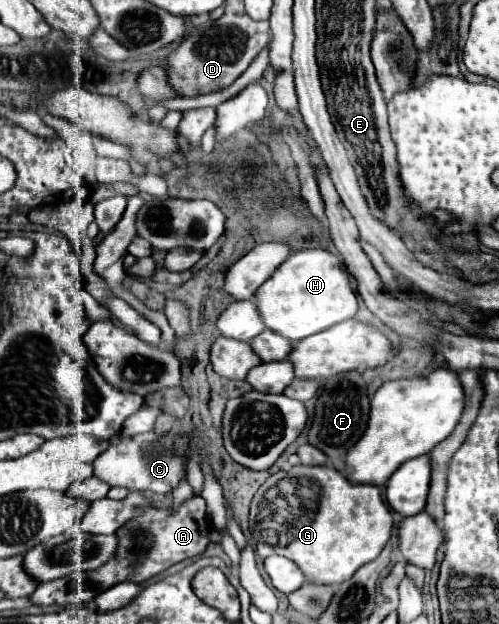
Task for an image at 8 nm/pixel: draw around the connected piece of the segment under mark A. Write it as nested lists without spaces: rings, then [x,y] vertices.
[[[191,497],[183,501],[175,511],[171,509],[159,509],[159,507],[149,507],[149,511],[143,511],[137,519],[129,519],[125,527],[117,529],[117,555],[109,559],[109,563],[103,563],[95,571],[73,571],[61,579],[41,583],[37,591],[33,591],[31,599],[35,605],[81,605],[91,599],[95,599],[101,591],[129,581],[129,583],[145,583],[147,579],[163,573],[175,563],[181,563],[187,557],[201,555],[207,545],[211,543],[209,539],[211,533],[211,523],[207,519],[205,511],[205,499],[203,497]]]

